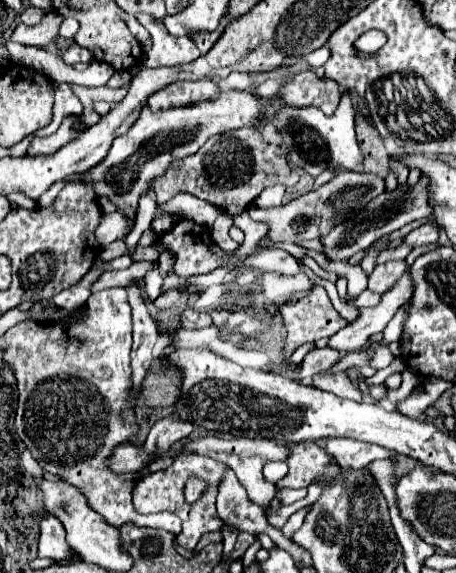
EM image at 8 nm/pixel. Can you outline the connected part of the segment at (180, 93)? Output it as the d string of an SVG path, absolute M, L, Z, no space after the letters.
M199 80L199 82L173 82L167 84L165 88L153 92L147 102L151 110L167 110L173 106L183 106L183 104L195 104L199 100L213 100L219 96L219 84L211 80Z

